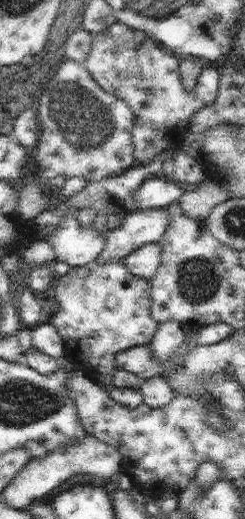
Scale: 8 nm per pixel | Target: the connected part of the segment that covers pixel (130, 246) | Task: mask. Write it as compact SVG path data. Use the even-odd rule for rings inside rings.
M163 207L148 210L136 209L122 216L122 221L123 223L118 228L108 229L106 246L104 250L101 250L96 262L100 264L104 264L104 262L120 262L143 244L158 243L171 223L171 212Z

